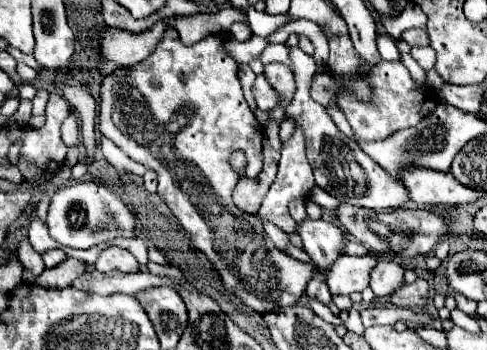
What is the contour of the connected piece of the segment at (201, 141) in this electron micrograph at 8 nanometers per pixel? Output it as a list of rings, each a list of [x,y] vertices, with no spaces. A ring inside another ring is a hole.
[[[175,28],[165,30],[165,36],[147,60],[117,68],[113,74],[103,78],[99,132],[113,140],[129,158],[143,164],[147,170],[157,172],[159,196],[187,230],[191,242],[211,260],[223,284],[237,294],[245,306],[263,314],[263,310],[273,310],[273,306],[293,306],[299,302],[315,268],[311,262],[297,262],[277,250],[265,234],[261,220],[251,214],[241,214],[237,206],[233,206],[231,192],[241,174],[237,174],[229,164],[231,152],[243,150],[247,154],[245,174],[259,174],[263,168],[263,126],[257,122],[243,98],[239,64],[227,56],[223,46],[225,38],[227,34],[211,34],[187,48],[181,44]]]

